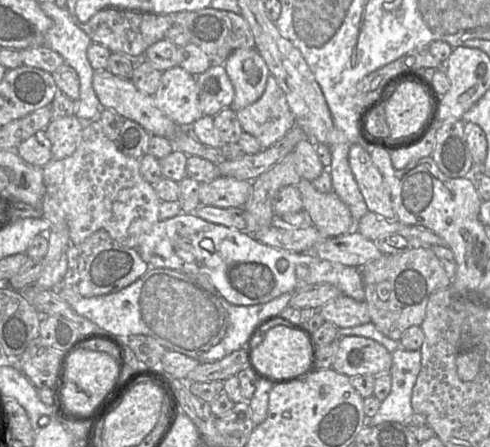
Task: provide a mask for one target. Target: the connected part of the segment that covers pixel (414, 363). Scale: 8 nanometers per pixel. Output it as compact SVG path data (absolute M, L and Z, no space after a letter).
M399 347L392 353L391 390L389 395L381 402L380 408L372 418L366 417L367 426L375 426L380 423L391 421L405 423L413 415L412 391L421 370L420 350L409 351Z

